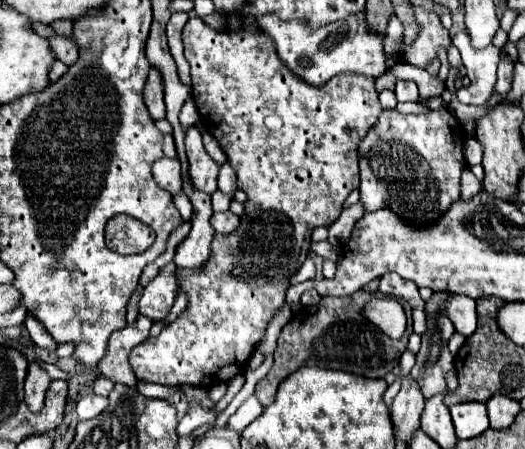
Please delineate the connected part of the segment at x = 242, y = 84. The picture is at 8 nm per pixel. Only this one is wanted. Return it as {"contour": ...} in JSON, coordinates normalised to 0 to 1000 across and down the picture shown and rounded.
{"contour":[[[360,40],[349,62],[349,98],[352,129],[364,147],[364,205],[383,258],[379,272],[413,307],[448,374],[451,414],[470,432],[467,477],[440,521],[410,521],[402,570],[387,592],[368,601],[337,597],[333,619],[341,641],[356,655],[356,686],[330,722],[314,726],[299,753],[257,771],[246,788],[246,811],[265,851],[406,864],[467,833],[474,797],[509,739],[509,722],[543,677],[550,619],[558,619],[585,575],[596,508],[634,499],[653,468],[657,441],[684,419],[680,325],[718,272],[730,241],[714,205],[714,178],[707,174],[653,165],[611,196],[566,183],[566,174],[528,138],[520,89],[505,85],[497,67],[410,67],[383,40]]]}

